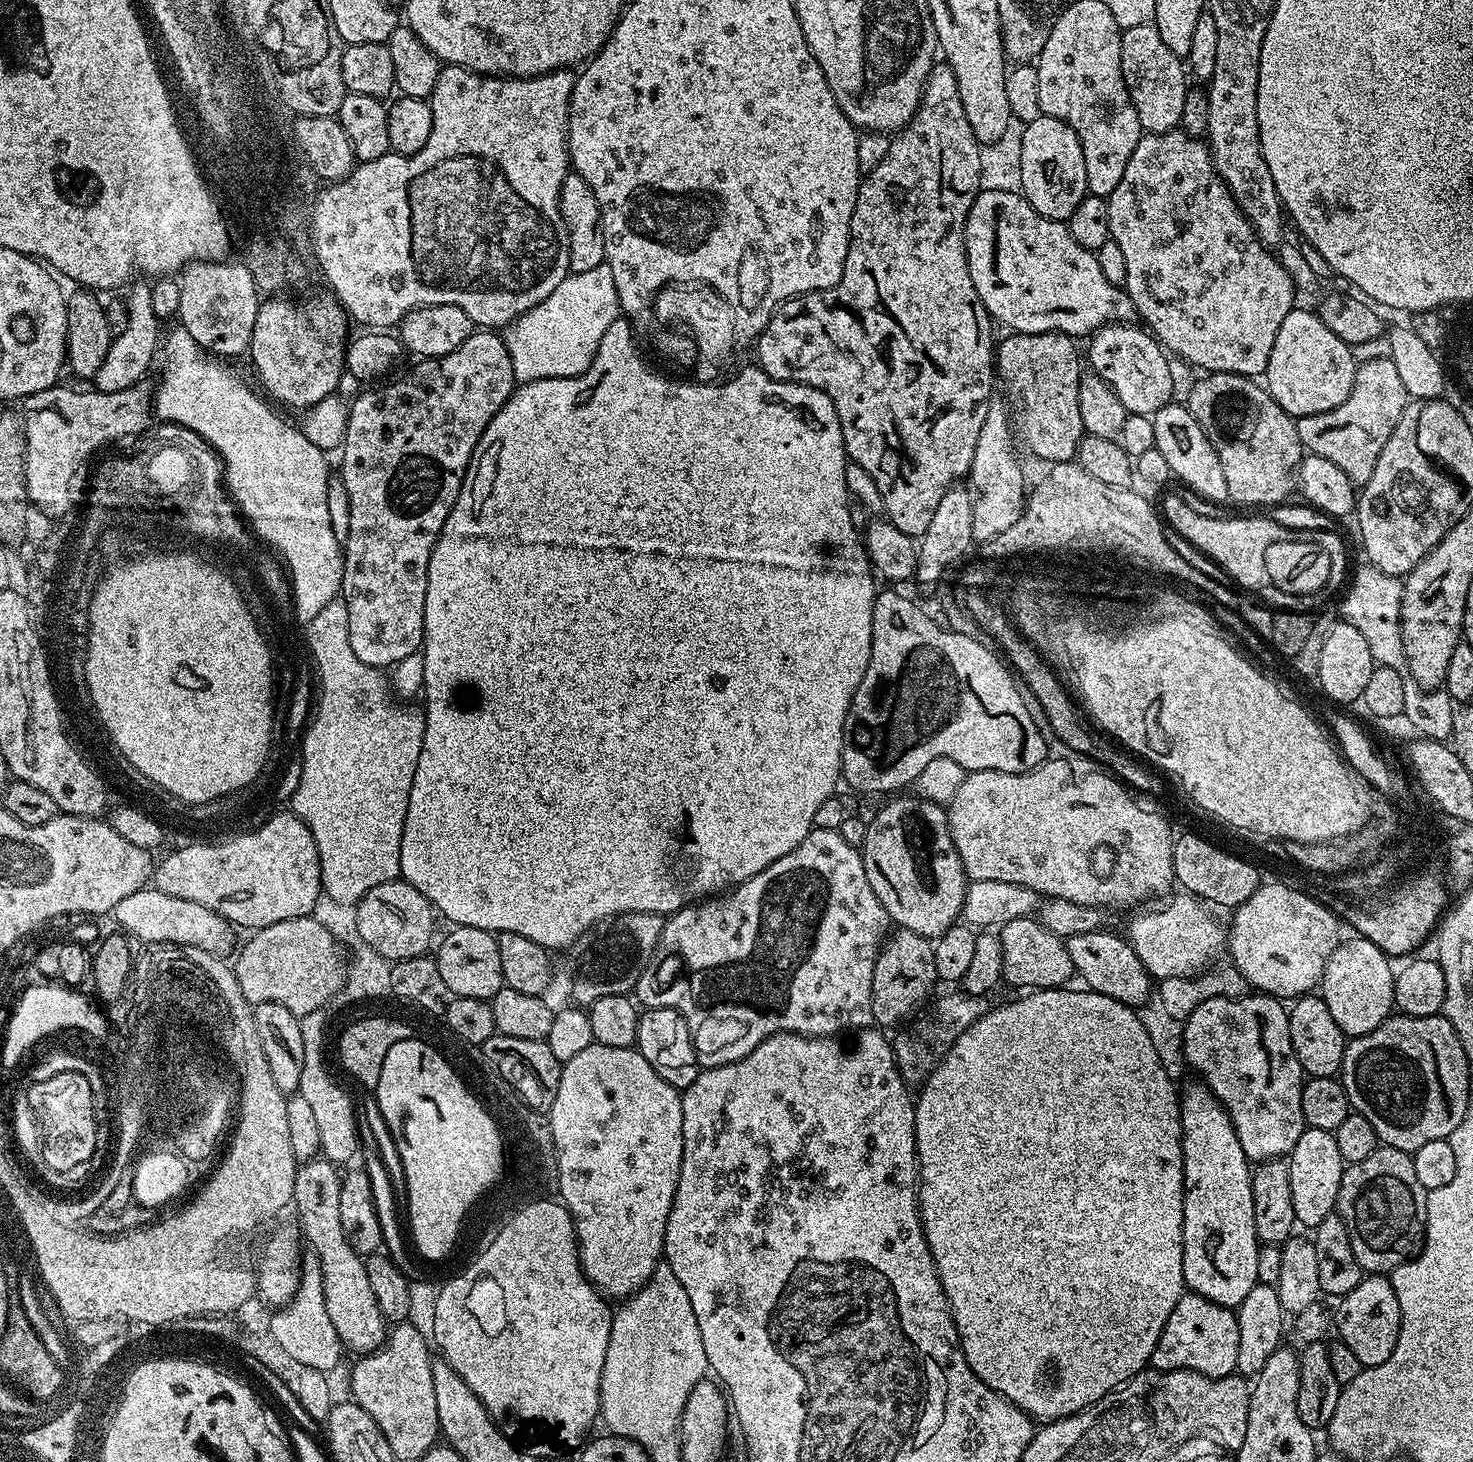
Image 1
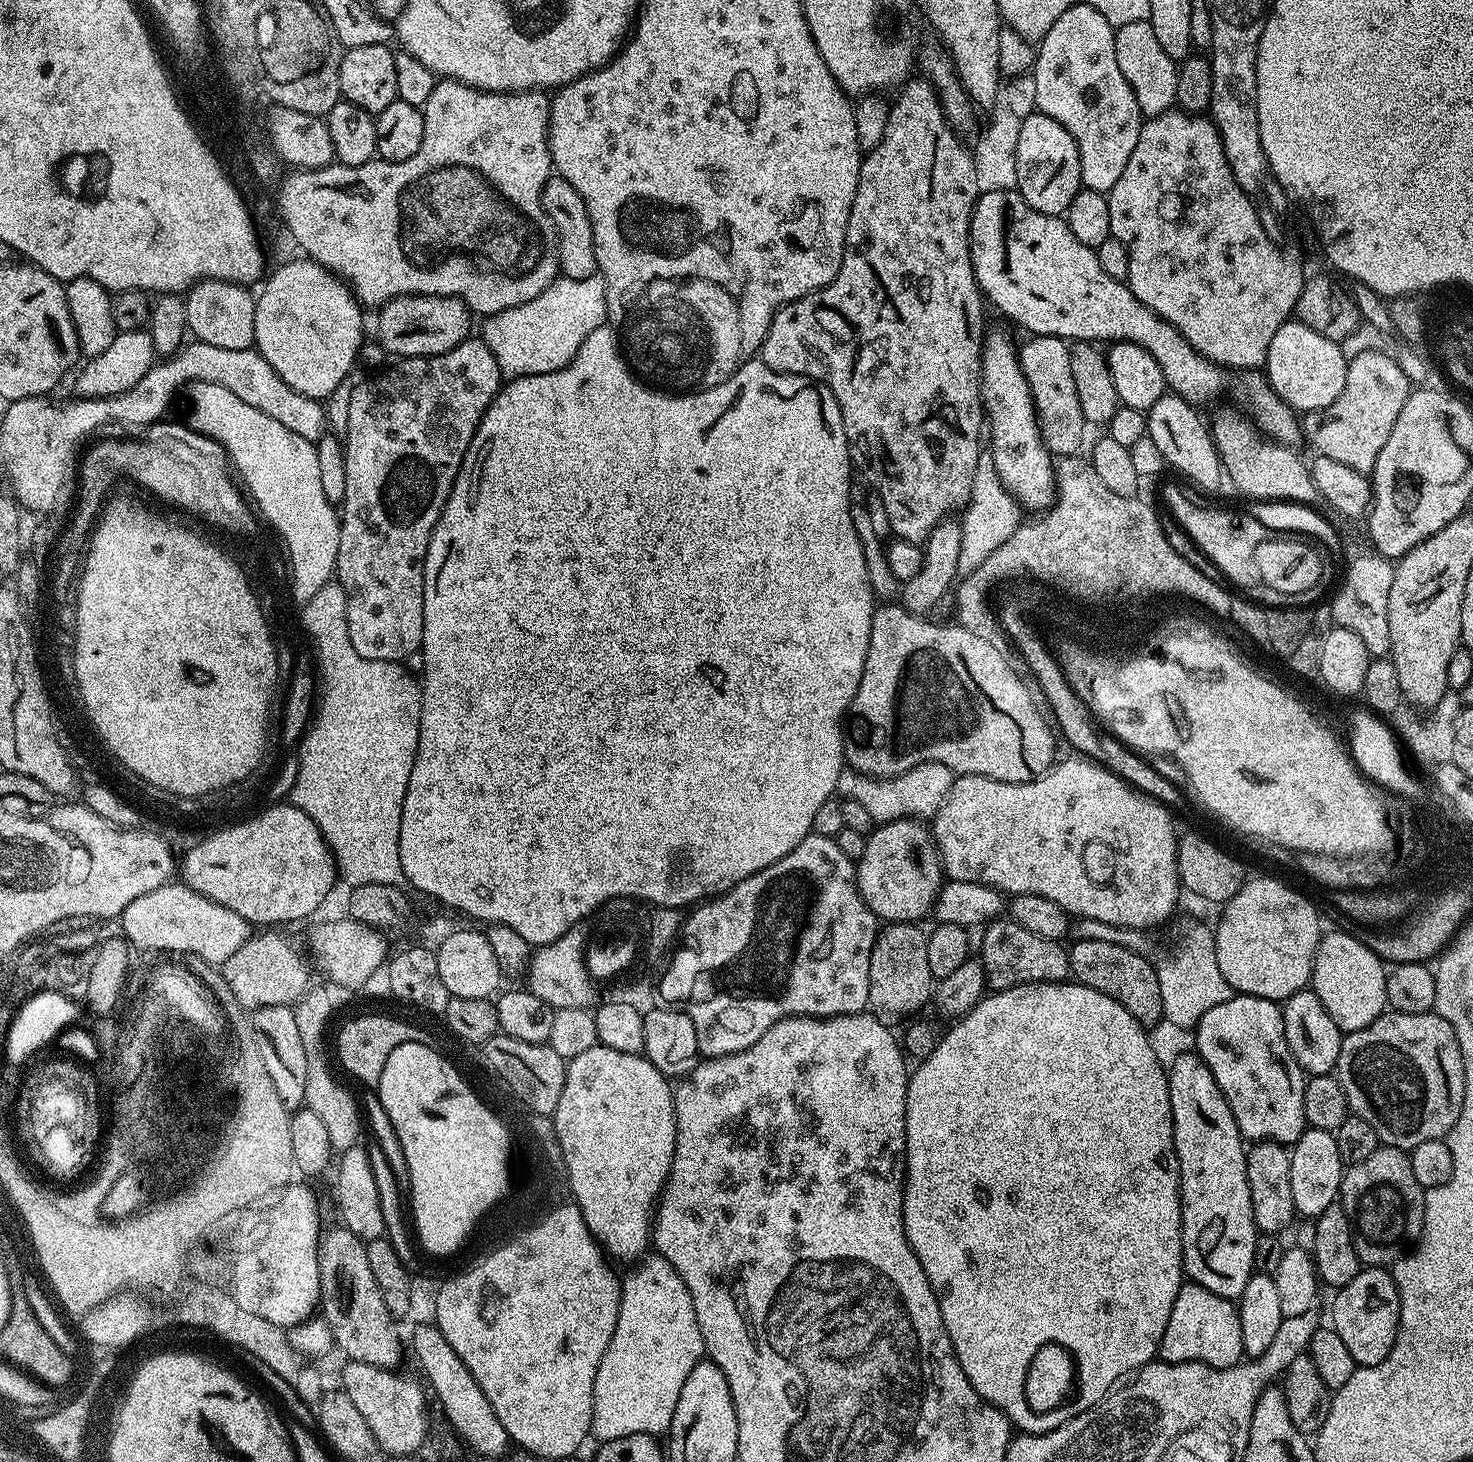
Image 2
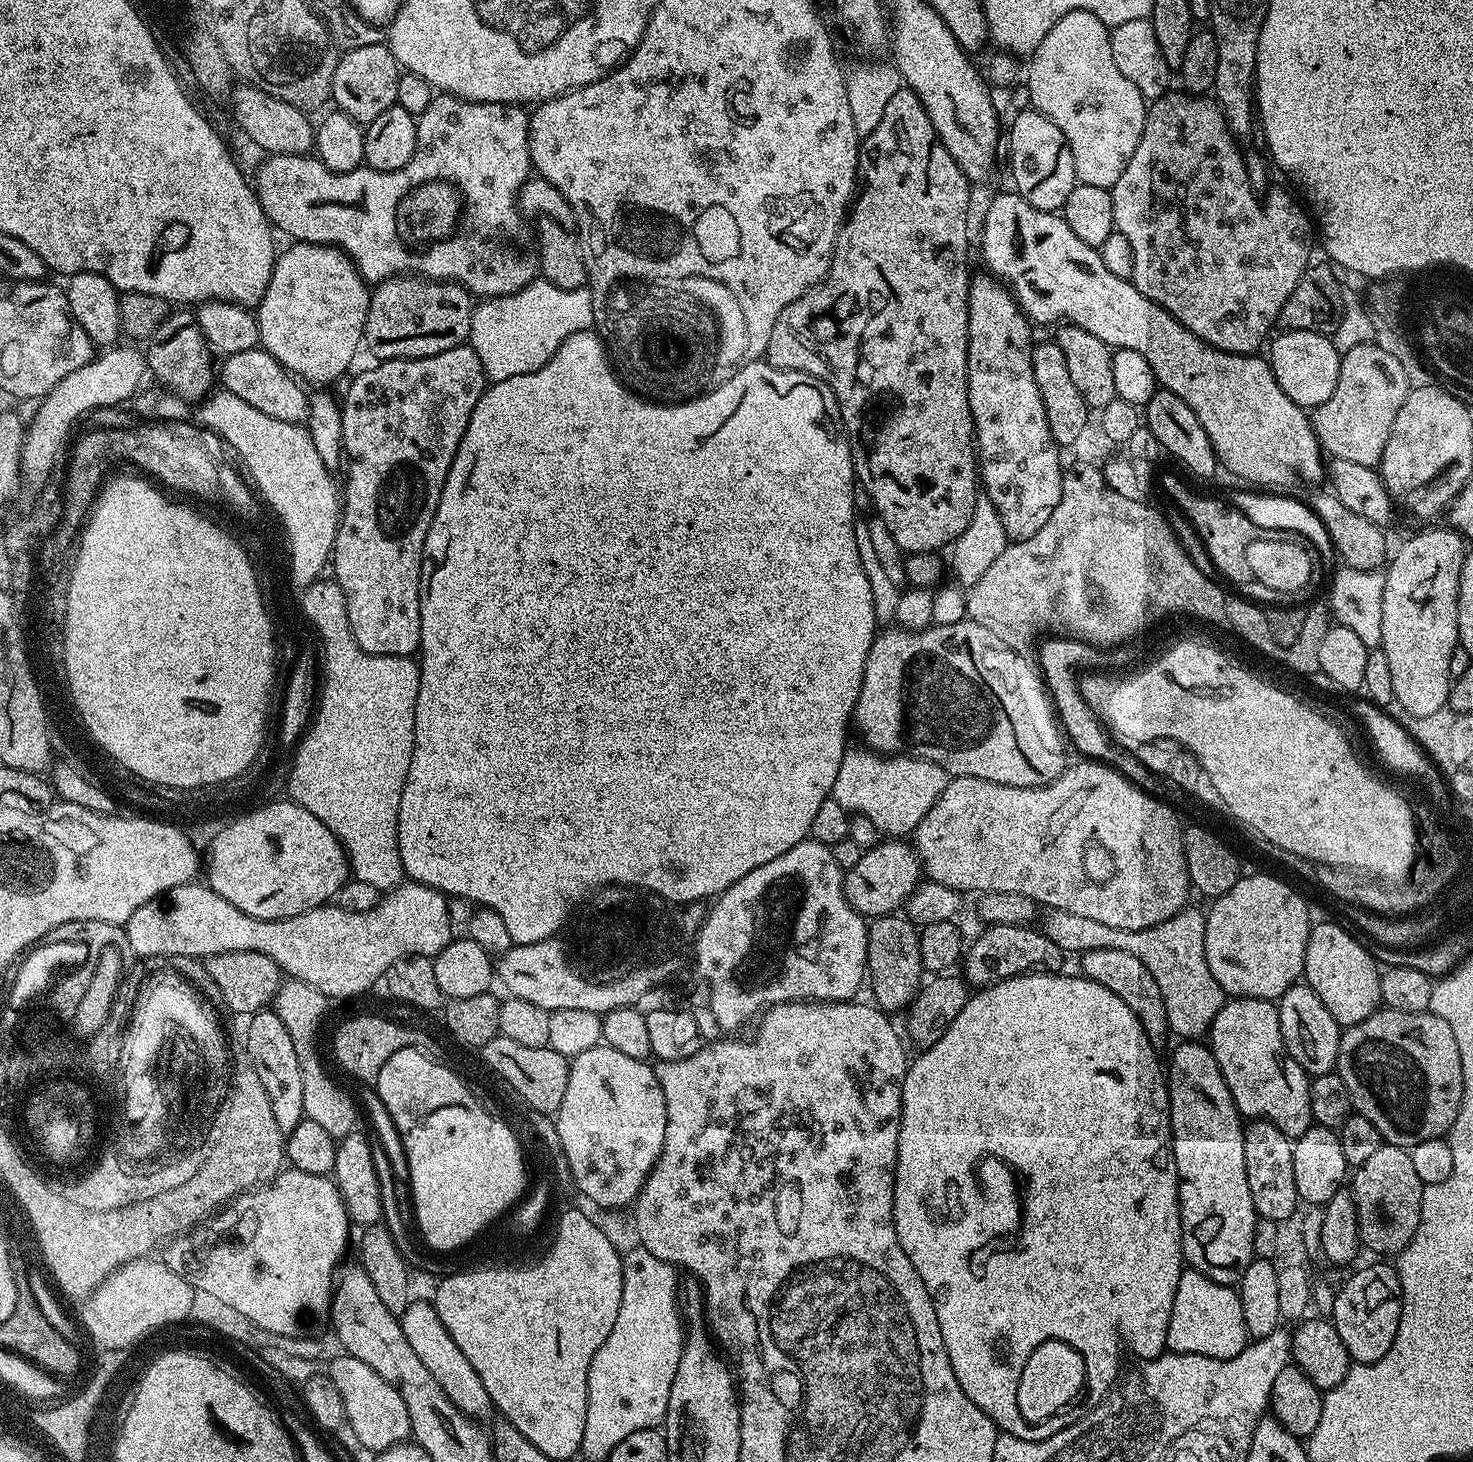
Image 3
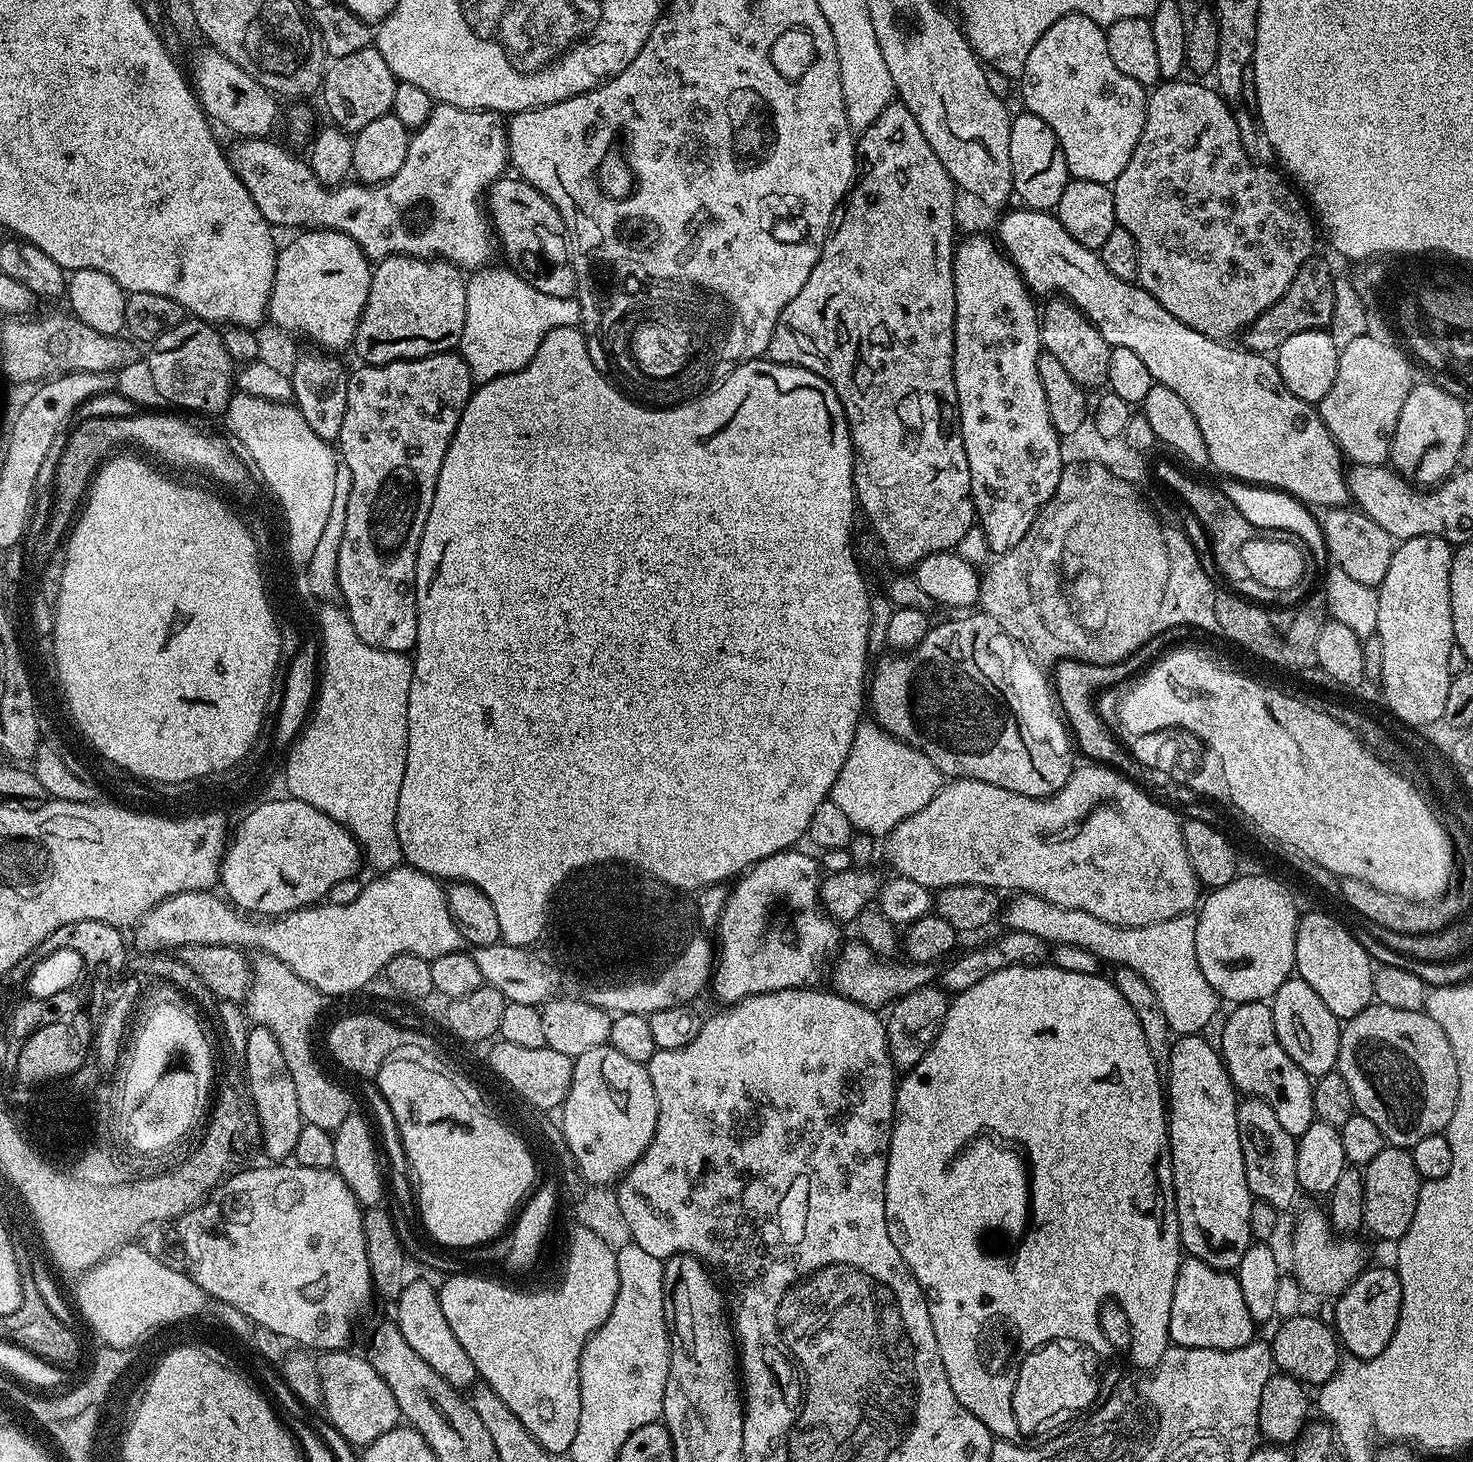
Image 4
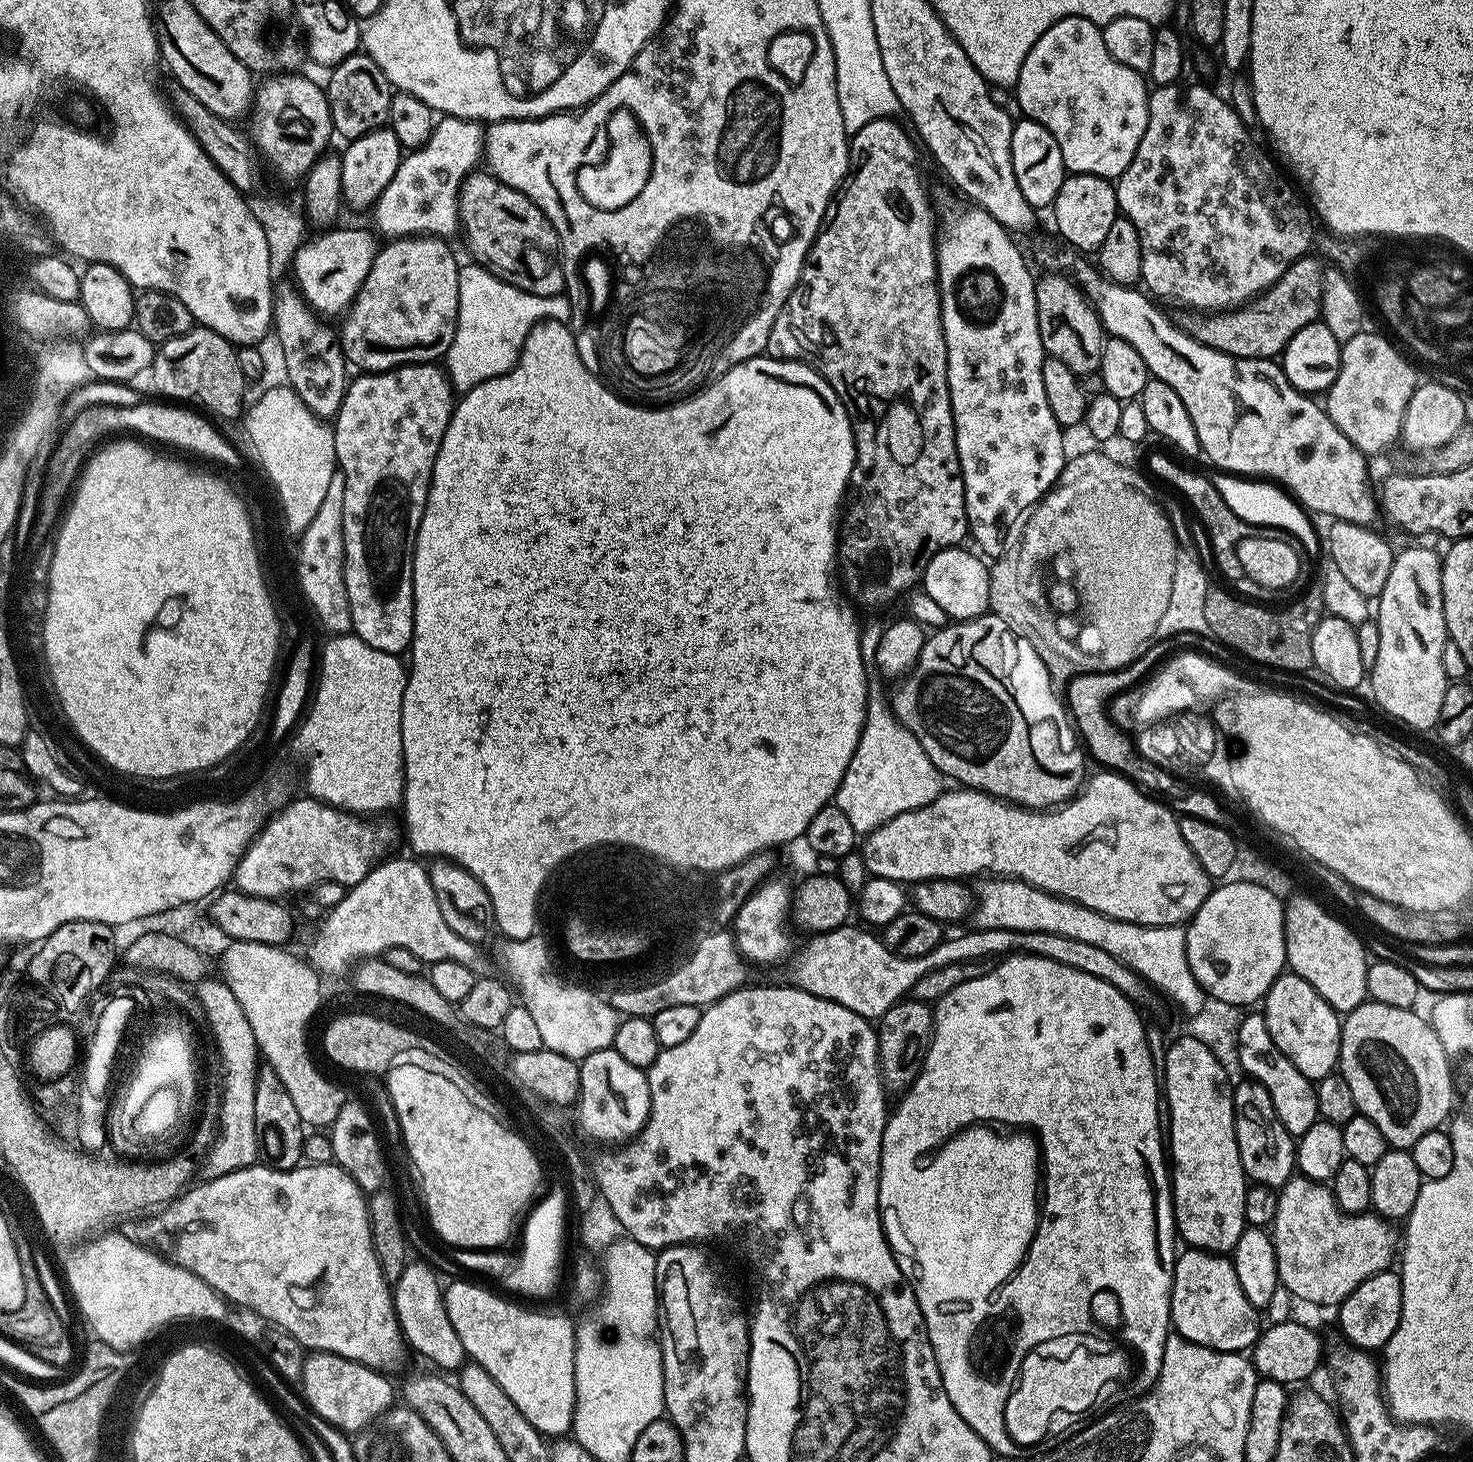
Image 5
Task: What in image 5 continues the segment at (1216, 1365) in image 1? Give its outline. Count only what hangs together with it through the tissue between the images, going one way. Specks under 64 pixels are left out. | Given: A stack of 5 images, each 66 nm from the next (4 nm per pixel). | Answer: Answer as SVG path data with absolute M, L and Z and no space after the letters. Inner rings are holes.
M1184 1250L1177 1255L1172 1283L1172 1327L1175 1335L1219 1352L1247 1353L1262 1331L1261 1313L1246 1298L1227 1255Z

